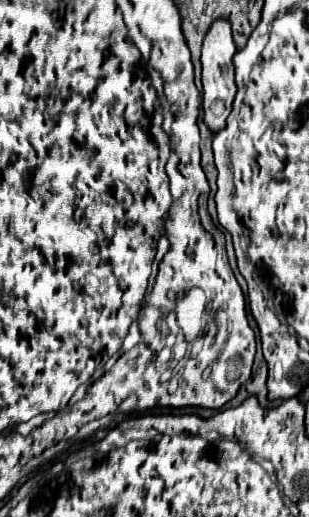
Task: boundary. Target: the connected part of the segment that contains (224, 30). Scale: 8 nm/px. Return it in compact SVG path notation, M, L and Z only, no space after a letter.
M217 19L211 23L205 39L203 39L203 55L201 55L201 83L203 83L203 111L205 111L205 123L215 133L217 129L225 127L225 119L231 113L231 103L235 97L235 81L233 81L233 55L237 47L231 37L231 23L227 19Z

